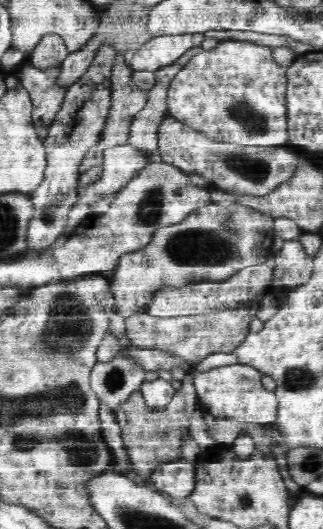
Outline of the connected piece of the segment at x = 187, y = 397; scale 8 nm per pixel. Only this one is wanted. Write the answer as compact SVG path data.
M187 373L180 389L177 390L165 408L152 410L146 404L141 388L138 387L130 395L130 399L126 401L125 405L118 409L115 419L120 424L126 448L130 451L132 463L140 478L150 478L152 468L158 462L177 459L180 438L188 431L190 419L192 419L197 407L197 393L190 373Z

